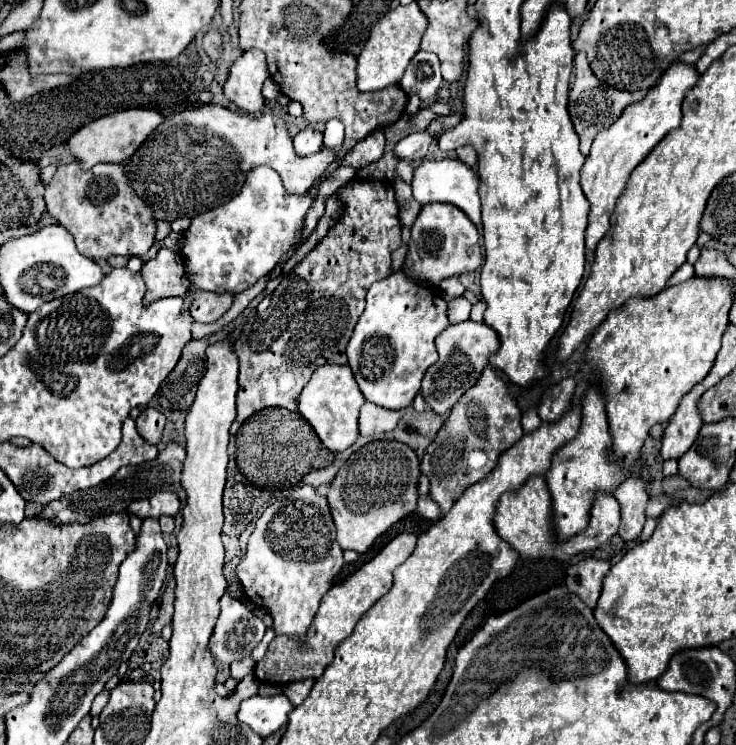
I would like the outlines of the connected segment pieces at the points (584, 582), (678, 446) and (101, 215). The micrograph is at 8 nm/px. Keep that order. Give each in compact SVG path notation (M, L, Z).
M591 557L581 561L579 565L569 567L569 575L573 575L569 583L569 591L575 593L587 607L595 609L601 597L603 579L609 573L609 567L611 565L607 561L599 561Z
M693 389L691 393L687 393L679 401L679 407L677 407L675 415L667 423L659 457L663 461L679 459L697 439L697 433L699 433L701 425L703 425L703 421L699 417L697 409L695 409L695 389Z
M71 161L69 165L61 165L53 177L53 181L45 189L45 203L47 213L53 215L75 239L77 249L89 259L107 259L111 255L145 255L153 245L155 237L155 221L151 217L151 209L147 203L141 201L127 185L127 173L123 165L101 163L95 165L91 171L83 171L79 161Z

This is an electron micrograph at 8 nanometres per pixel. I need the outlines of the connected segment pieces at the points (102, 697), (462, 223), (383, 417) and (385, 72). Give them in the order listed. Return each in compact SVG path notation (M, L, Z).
M103 689L103 691L95 697L89 712L91 717L97 717L100 715L104 706L108 703L109 697L110 697L110 691L106 689Z
M429 203L423 205L413 227L409 257L413 261L413 277L427 287L437 287L447 277L459 277L475 271L483 263L481 235L475 223L455 205Z
M365 403L359 415L359 429L361 429L361 435L385 433L385 431L393 431L399 419L401 419L399 411L391 411L375 403Z
M417 1L409 5L399 5L397 9L383 15L383 19L371 29L365 47L357 57L357 87L359 91L379 91L383 87L401 81L405 67L419 51L421 37L427 29L427 15L421 11Z

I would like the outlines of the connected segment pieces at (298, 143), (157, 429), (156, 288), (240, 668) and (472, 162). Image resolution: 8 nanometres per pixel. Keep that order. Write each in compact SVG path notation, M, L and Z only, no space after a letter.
M307 127L307 129L303 129L303 131L299 131L299 133L295 135L293 147L295 147L295 153L297 153L299 157L307 157L307 155L317 153L317 151L321 149L321 141L323 141L321 131Z
M143 409L139 413L139 417L135 419L135 427L137 433L149 443L149 445L157 445L161 441L163 435L163 427L165 427L165 415L157 409Z
M167 247L159 249L157 257L143 265L141 275L147 285L147 293L143 297L145 305L163 297L181 297L187 293L187 285L183 283L181 255L173 253Z
M247 657L243 661L237 661L235 665L231 665L231 677L233 679L243 679L245 675L253 673L253 667L255 667L255 661L251 657Z
M469 145L459 147L459 149L457 149L457 157L459 157L465 165L469 165L469 167L475 167L475 165L477 165L477 153L475 153L475 149L469 147Z

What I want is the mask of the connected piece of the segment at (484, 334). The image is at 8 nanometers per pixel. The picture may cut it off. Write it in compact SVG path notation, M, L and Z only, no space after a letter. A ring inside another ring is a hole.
M467 319L463 323L449 325L435 339L435 345L439 361L427 369L421 385L421 395L435 413L447 413L459 401L459 397L477 383L479 375L489 365L489 357L499 349L499 335L487 323L475 323Z

